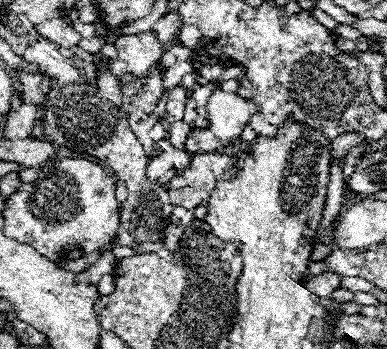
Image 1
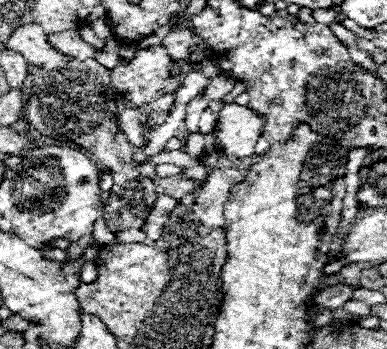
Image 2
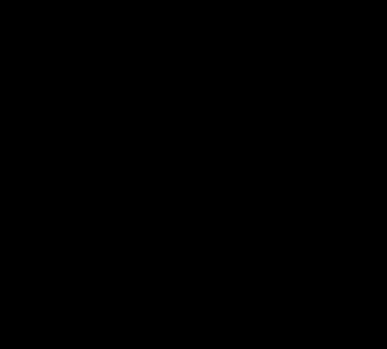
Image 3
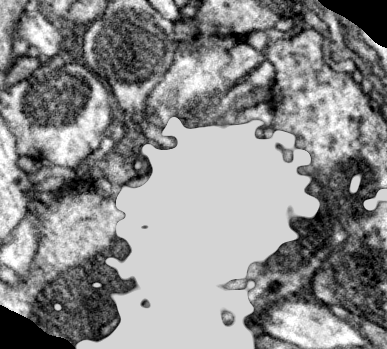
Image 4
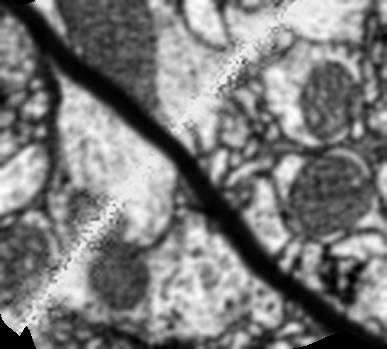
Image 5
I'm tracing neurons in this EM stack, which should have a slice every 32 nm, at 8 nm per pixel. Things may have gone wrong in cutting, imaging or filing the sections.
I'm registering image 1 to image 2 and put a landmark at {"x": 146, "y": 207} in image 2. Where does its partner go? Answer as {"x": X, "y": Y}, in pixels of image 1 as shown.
{"x": 161, "y": 219}

